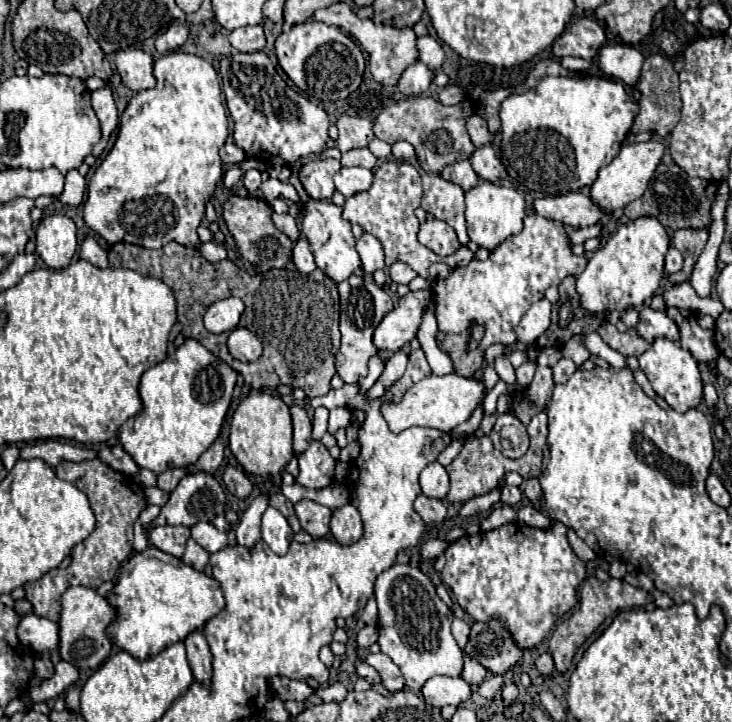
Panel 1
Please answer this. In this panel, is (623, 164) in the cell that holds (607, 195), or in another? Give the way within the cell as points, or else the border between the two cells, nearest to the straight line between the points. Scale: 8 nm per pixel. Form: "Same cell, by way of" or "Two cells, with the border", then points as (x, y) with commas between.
Same cell, by way of (613, 179)

